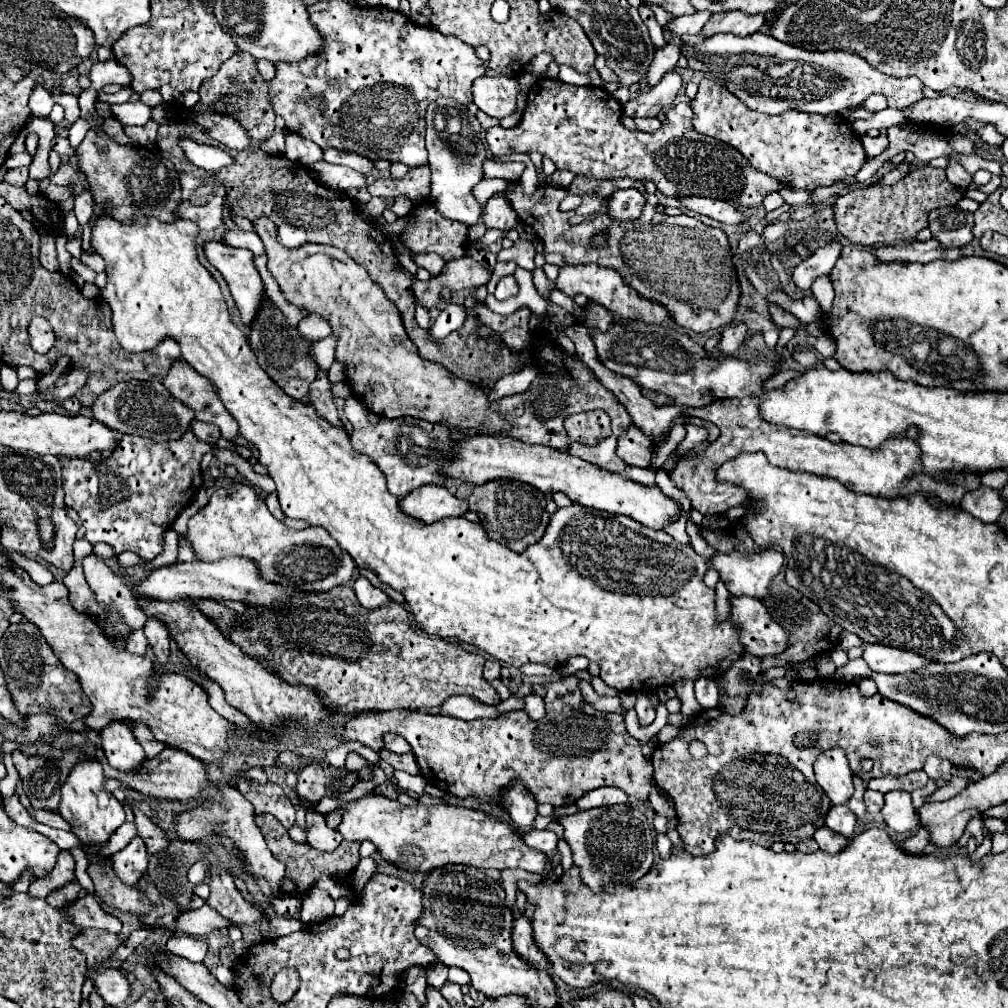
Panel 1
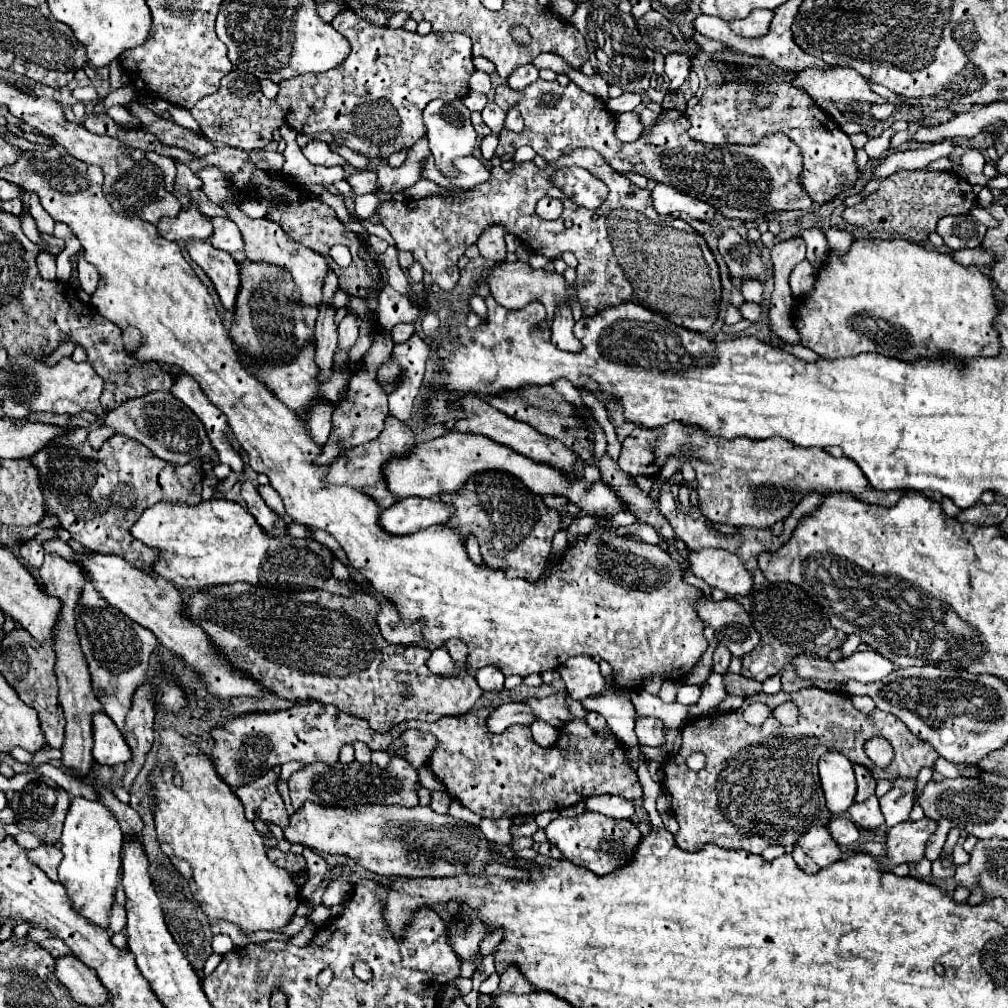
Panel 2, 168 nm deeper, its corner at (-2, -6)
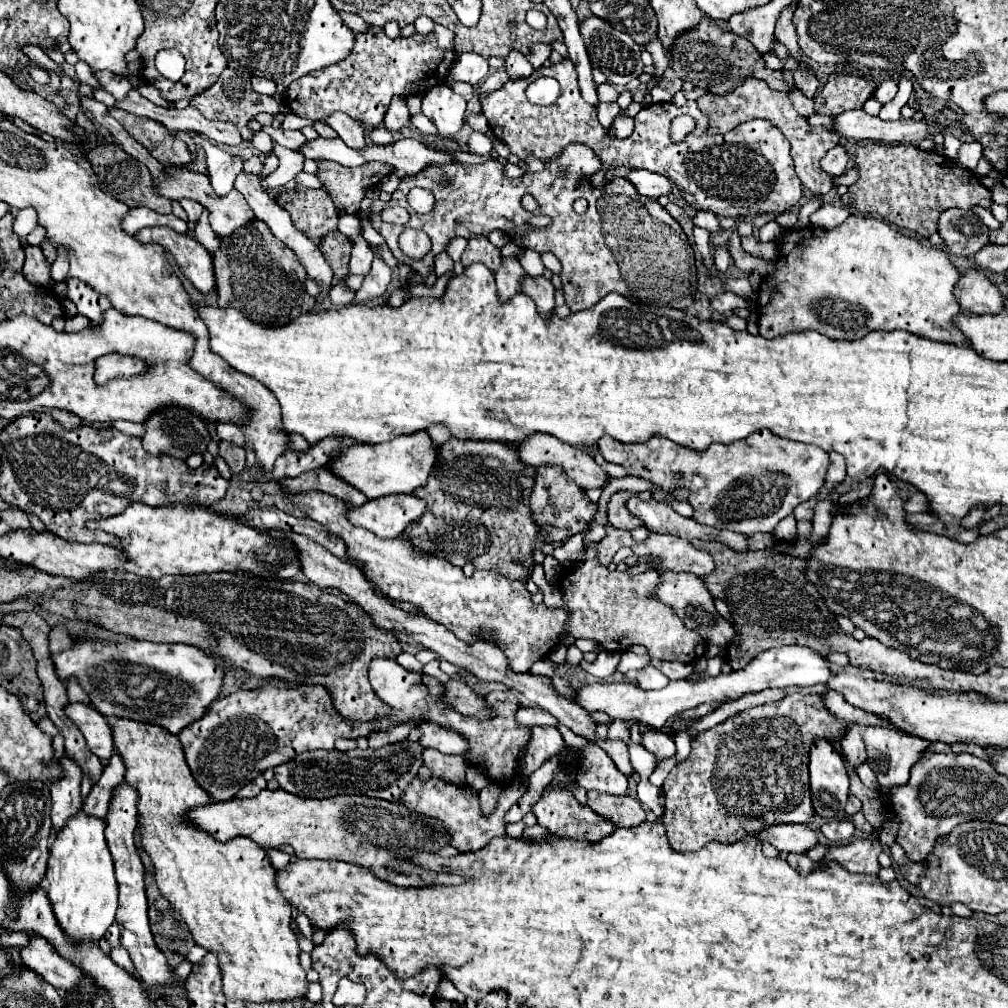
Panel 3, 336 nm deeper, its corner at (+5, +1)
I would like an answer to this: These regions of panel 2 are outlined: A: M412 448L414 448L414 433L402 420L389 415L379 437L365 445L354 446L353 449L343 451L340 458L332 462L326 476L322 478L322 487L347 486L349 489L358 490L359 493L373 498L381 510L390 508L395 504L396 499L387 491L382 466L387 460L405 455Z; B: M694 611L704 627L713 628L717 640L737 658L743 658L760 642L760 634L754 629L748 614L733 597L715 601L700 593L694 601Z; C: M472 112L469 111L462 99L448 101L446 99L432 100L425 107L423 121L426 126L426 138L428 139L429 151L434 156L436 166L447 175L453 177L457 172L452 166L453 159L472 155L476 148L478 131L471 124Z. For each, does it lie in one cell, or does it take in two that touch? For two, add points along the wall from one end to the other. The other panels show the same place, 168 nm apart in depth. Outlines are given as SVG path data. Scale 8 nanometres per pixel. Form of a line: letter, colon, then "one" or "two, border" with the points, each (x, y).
A: one
B: one
C: one

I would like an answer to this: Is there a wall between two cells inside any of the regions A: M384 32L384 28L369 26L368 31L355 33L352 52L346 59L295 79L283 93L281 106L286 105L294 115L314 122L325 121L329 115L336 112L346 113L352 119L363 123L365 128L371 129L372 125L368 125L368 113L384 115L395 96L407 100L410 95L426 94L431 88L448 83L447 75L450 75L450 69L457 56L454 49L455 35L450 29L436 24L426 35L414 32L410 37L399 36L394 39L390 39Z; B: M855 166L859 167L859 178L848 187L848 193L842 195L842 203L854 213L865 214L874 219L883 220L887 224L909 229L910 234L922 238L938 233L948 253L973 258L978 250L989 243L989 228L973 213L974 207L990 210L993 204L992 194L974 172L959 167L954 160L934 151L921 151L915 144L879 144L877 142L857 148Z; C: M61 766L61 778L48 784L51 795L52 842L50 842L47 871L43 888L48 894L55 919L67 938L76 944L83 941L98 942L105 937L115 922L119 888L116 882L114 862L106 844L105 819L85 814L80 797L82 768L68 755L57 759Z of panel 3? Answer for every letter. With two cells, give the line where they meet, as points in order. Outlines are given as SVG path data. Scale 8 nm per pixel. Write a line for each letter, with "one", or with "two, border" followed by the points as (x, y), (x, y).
A: one
B: two, border (971, 210), (957, 207), (946, 208), (938, 216), (937, 231)
C: two, border (80, 807), (66, 820), (54, 833)

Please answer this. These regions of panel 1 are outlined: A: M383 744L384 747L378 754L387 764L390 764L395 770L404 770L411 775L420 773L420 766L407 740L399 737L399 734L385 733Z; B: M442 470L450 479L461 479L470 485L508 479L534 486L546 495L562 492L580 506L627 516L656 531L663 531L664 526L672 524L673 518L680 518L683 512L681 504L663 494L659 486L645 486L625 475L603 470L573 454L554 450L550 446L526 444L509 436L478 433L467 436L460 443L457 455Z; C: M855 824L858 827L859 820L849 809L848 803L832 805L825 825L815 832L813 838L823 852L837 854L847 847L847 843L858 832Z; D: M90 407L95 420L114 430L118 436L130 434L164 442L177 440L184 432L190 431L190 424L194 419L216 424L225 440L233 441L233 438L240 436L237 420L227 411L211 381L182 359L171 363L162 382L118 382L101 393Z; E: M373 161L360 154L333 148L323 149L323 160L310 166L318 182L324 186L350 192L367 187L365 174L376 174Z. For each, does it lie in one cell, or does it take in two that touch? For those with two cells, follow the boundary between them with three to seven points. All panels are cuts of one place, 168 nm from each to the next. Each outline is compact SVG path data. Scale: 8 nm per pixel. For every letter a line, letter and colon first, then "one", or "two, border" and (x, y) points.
A: two, border (383, 747), (397, 753), (411, 753)
B: one
C: two, border (825, 825), (837, 831), (849, 839)
D: two, border (162, 382), (162, 385), (169, 393), (178, 399), (193, 414), (194, 418)
E: two, border (323, 160), (331, 164), (352, 168), (364, 174)

